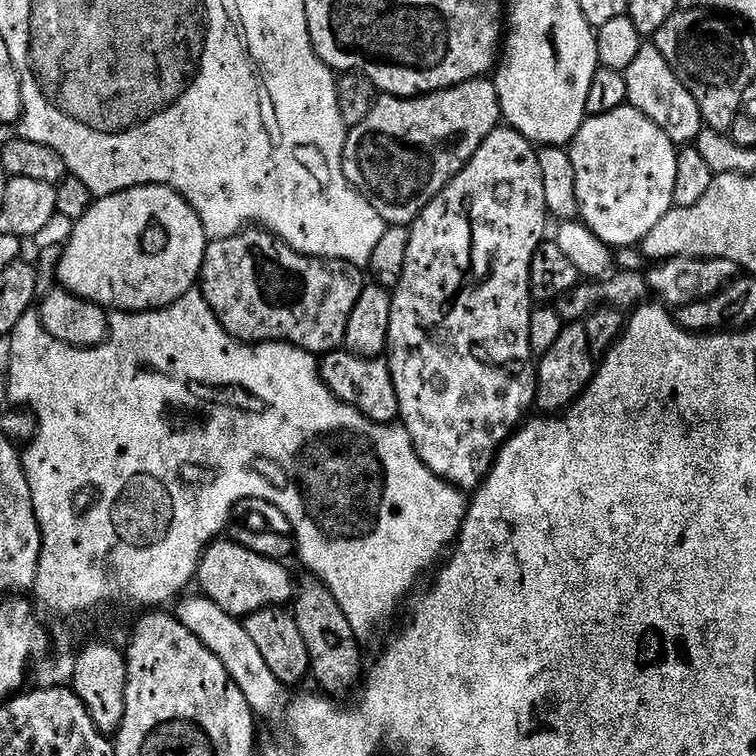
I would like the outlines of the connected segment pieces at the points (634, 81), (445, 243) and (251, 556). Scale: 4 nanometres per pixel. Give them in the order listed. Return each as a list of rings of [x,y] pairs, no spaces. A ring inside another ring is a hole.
[[[641,43],[638,58],[630,62],[630,66],[623,74],[626,78],[628,104],[631,107],[637,108],[642,114],[646,114],[646,118],[653,120],[672,139],[673,144],[688,146],[695,142],[702,131],[698,102],[694,102],[690,90],[686,90],[686,86],[682,86],[674,70],[670,70],[666,58],[662,58],[655,43]]]
[[[497,126],[478,146],[474,158],[458,173],[444,189],[422,210],[422,214],[410,225],[410,247],[406,250],[406,270],[392,292],[390,310],[390,334],[386,356],[388,369],[398,394],[400,407],[399,423],[410,434],[412,445],[431,472],[461,490],[475,490],[483,484],[488,471],[496,461],[496,455],[504,447],[513,432],[525,423],[528,411],[533,411],[536,402],[536,364],[528,361],[534,356],[530,346],[530,318],[534,311],[534,301],[530,290],[530,262],[534,250],[545,243],[544,227],[550,223],[546,206],[546,190],[542,186],[542,166],[538,166],[538,151],[532,141],[521,132],[507,126]]]
[[[213,539],[200,560],[196,580],[203,595],[209,596],[218,606],[222,606],[222,610],[237,618],[249,616],[263,608],[287,605],[293,599],[298,584],[295,579],[292,581],[291,574],[284,569],[281,561],[262,558],[262,554],[246,550],[235,539],[224,539]]]

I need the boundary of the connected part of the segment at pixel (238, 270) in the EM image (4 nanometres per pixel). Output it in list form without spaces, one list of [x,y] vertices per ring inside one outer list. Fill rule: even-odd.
[[[245,230],[209,243],[198,290],[206,298],[210,310],[214,310],[218,322],[235,340],[249,344],[293,344],[306,352],[323,354],[337,351],[344,343],[350,310],[354,310],[354,302],[358,302],[358,294],[362,294],[366,283],[366,276],[360,272],[363,271],[350,262],[323,260],[295,252],[279,236],[273,236],[267,230]]]

